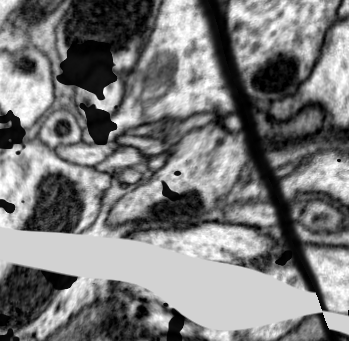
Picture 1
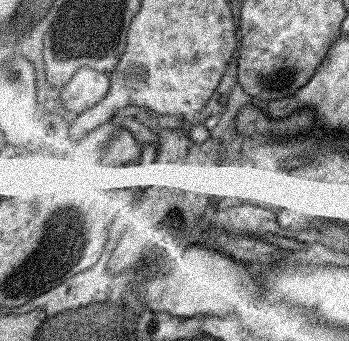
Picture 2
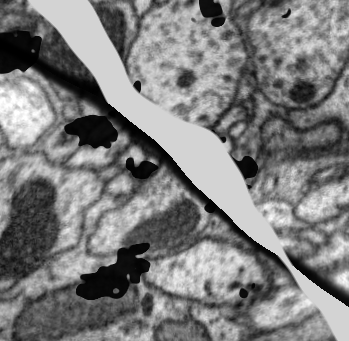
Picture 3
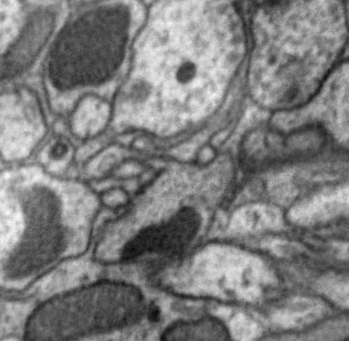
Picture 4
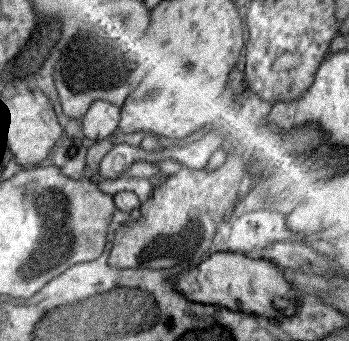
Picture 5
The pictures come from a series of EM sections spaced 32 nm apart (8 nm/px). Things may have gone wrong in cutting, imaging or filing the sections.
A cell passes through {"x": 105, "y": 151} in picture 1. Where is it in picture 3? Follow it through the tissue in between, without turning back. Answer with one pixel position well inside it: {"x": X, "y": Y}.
{"x": 106, "y": 153}

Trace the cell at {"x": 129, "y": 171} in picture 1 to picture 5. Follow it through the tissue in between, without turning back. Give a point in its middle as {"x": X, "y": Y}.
{"x": 123, "y": 201}

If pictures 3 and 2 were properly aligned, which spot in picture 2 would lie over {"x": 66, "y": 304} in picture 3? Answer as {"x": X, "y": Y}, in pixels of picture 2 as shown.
{"x": 77, "y": 323}

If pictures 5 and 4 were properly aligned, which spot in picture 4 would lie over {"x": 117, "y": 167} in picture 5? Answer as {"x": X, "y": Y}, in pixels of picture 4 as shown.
{"x": 106, "y": 166}

